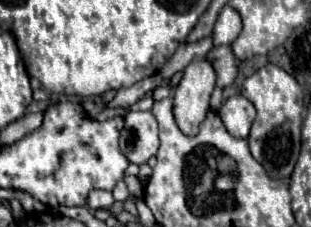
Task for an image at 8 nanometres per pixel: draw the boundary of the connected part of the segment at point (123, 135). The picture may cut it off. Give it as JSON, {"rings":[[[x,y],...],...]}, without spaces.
{"rings":[[[128,111],[120,131],[120,151],[134,163],[148,163],[158,151],[158,123],[150,111]]]}

